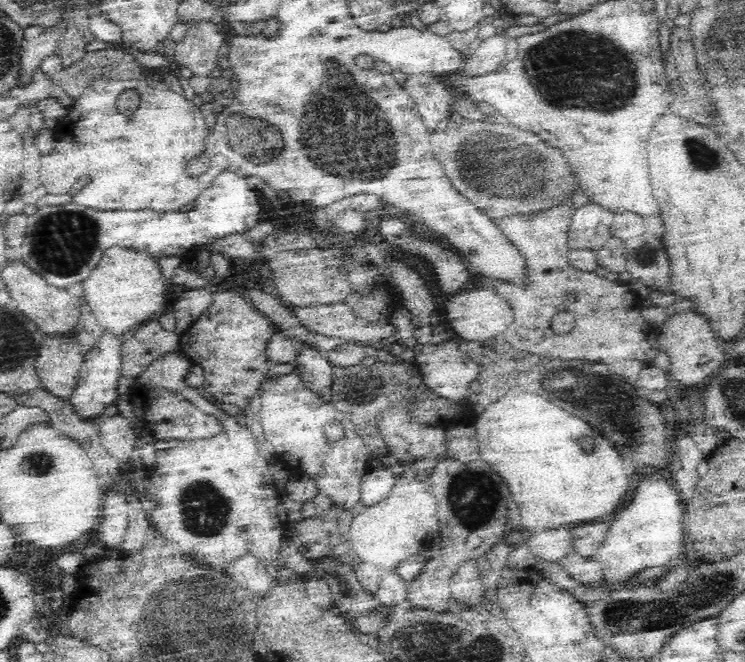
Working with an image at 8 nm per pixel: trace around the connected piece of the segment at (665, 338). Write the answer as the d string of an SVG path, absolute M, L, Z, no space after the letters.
M686 309L684 312L672 314L661 326L658 332L662 334L660 343L662 343L662 350L669 356L671 364L668 374L684 388L704 382L706 378L712 376L714 370L720 368L720 362L726 356L726 351L718 344L718 340L723 338L712 330L712 322L704 313L696 309Z

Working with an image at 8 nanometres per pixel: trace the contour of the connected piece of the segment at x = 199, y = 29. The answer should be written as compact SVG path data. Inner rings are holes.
M218 19L200 20L187 23L186 32L175 42L175 59L192 71L192 76L209 76L210 71L218 65L218 51L226 42L227 31L220 29Z

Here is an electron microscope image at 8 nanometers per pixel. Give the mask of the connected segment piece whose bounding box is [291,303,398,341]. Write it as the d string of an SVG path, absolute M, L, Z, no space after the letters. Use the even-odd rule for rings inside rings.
M347 304L336 306L291 306L298 322L321 339L344 338L346 340L379 341L389 336L396 337L398 325L380 322L366 326Z

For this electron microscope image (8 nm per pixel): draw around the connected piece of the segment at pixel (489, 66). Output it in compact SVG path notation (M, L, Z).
M502 35L488 37L466 58L466 63L460 66L458 72L478 78L478 76L488 76L492 72L500 71L501 66L507 62L506 42Z

